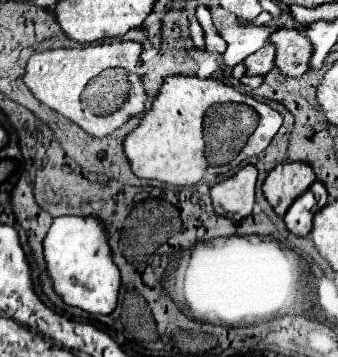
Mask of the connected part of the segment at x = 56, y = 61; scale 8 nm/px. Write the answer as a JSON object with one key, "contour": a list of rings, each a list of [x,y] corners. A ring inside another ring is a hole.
{"contour":[[[111,42],[111,44],[89,44],[81,48],[59,48],[37,52],[27,62],[27,88],[33,96],[47,104],[51,110],[59,112],[73,124],[81,126],[87,134],[95,138],[103,138],[111,134],[115,128],[123,126],[129,120],[129,114],[113,114],[123,106],[129,94],[127,66],[123,62],[129,58],[129,64],[139,66],[141,44],[137,42]],[[87,86],[87,104],[81,102],[81,92]]]}

